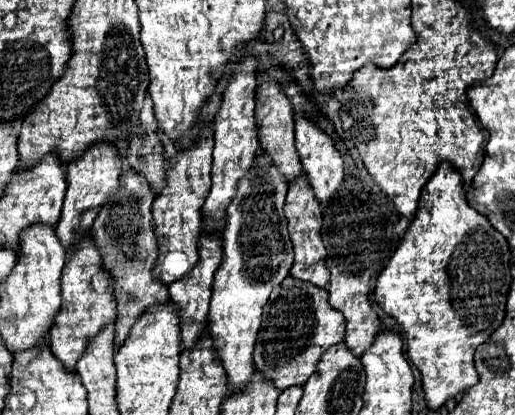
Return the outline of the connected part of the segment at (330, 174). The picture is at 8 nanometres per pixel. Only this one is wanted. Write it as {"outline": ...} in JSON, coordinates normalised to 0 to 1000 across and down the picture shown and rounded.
{"outline":[[[573,277],[573,354],[588,398],[588,417],[616,475],[619,489],[639,489],[647,480],[647,465],[654,465],[654,455],[666,441],[670,412],[666,412],[666,383],[658,373],[658,364],[650,359],[647,340],[623,316],[616,311],[608,296],[600,296],[588,277]]]}

